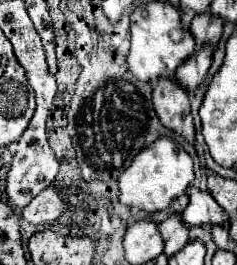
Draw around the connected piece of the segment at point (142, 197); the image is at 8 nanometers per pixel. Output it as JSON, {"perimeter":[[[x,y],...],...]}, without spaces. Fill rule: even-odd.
{"perimeter":[[[168,137],[156,139],[150,147],[146,147],[146,151],[140,151],[140,155],[134,157],[130,167],[118,177],[118,189],[120,189],[118,203],[130,209],[142,209],[146,213],[162,211],[176,197],[186,193],[192,181],[194,181],[194,173],[192,173],[190,155]]]}

